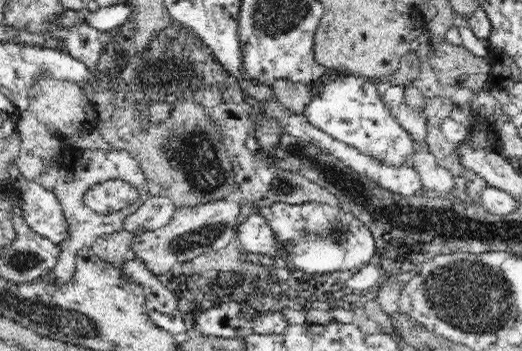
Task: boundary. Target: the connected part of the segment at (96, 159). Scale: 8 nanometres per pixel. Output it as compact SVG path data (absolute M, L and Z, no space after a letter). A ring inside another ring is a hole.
M84 149L81 157L78 158L72 165L72 169L66 170L57 178L56 185L51 193L55 194L57 204L61 208L64 221L67 225L66 237L58 245L59 256L55 265L47 271L45 277L45 285L59 289L63 284L73 280L76 270L76 258L79 251L84 247L92 248L95 240L101 235L116 233L124 230L123 219L137 212L137 209L150 196L151 190L149 187L149 179L147 172L141 166L134 156L125 150L121 149ZM108 179L120 179L135 187L138 193L136 201L119 211L111 214L103 215L94 212L90 207L87 207L83 202L85 195L93 185L103 183Z

